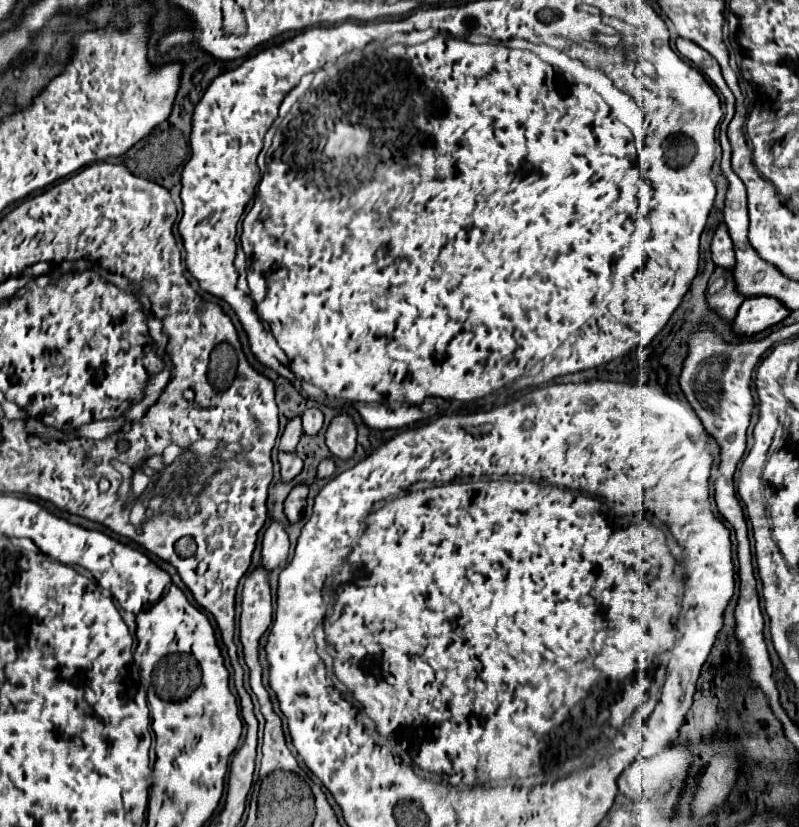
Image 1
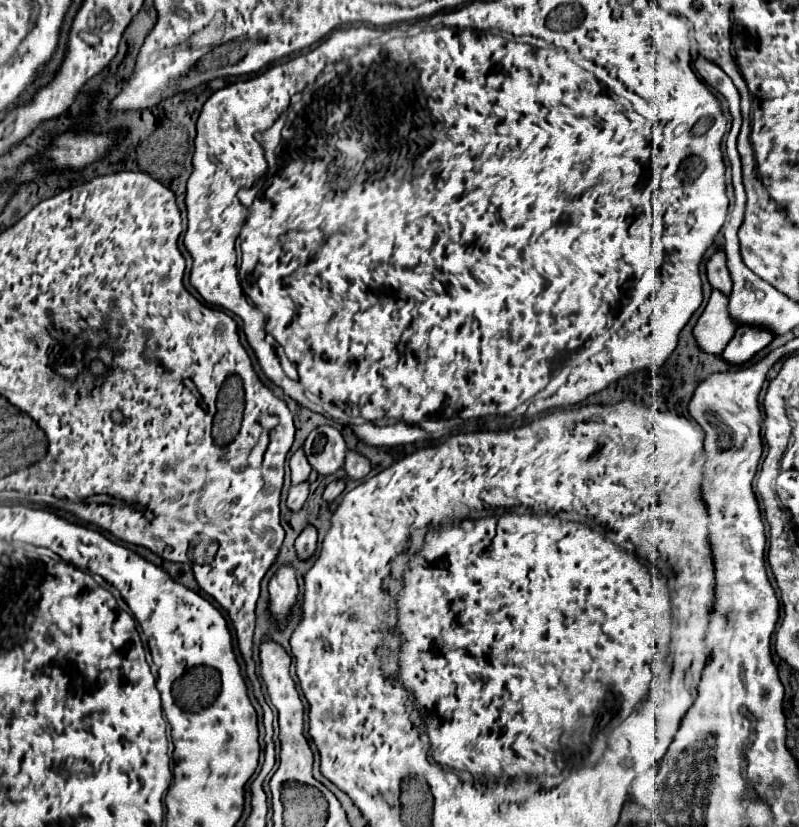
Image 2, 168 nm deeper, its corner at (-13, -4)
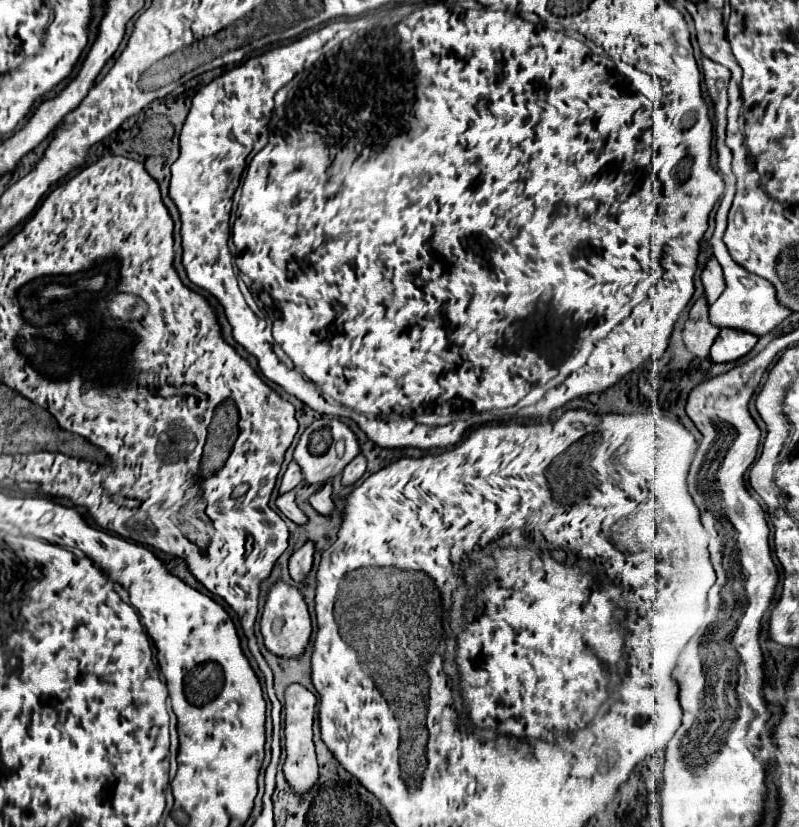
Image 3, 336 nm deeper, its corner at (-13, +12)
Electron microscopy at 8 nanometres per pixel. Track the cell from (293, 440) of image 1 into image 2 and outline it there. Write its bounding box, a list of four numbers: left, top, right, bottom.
[289,448,311,484]

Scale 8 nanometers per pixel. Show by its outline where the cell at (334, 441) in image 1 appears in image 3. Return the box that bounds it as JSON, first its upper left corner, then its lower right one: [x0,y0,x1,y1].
[343,454,365,486]

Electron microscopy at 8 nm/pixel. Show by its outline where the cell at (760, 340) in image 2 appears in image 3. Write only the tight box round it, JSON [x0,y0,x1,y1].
[709,330,757,364]

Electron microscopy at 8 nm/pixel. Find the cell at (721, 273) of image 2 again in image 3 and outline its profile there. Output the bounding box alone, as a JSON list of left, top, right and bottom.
[703,258,725,304]

